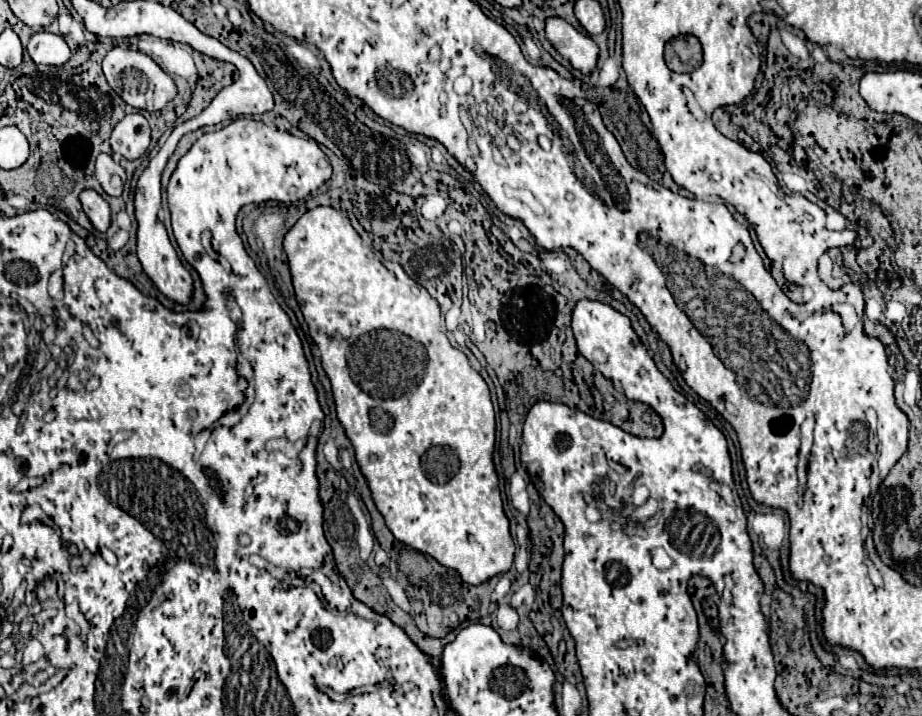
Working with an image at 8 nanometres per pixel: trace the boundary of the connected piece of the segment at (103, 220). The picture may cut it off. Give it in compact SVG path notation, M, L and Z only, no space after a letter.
M85 189L81 195L81 205L83 205L83 211L85 215L89 217L89 221L93 223L93 227L101 233L105 233L111 225L111 211L109 211L109 205L107 201L93 189Z

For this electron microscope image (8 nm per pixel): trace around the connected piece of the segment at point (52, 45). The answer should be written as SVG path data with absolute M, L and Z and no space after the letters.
M39 31L29 39L29 57L37 65L63 65L69 61L71 51L61 35Z

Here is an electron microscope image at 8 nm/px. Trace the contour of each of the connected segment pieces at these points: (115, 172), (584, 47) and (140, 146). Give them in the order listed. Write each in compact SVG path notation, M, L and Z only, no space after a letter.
M101 153L97 157L97 165L95 165L95 177L97 181L101 183L101 187L105 189L107 195L113 195L113 197L121 197L123 193L123 183L127 179L125 171L121 165L117 165L111 155L105 155Z
M551 17L545 23L545 33L551 45L583 75L591 75L597 67L599 47L589 37L579 33L573 25L559 17Z
M141 113L127 115L121 119L111 133L111 147L115 153L129 161L139 159L151 143L151 129Z

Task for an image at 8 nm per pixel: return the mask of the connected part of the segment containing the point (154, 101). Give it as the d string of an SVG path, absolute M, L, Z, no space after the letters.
M113 47L103 59L103 73L105 73L111 89L127 105L131 105L139 111L149 111L149 113L161 111L177 95L177 87L175 87L175 81L171 79L171 75L167 75L149 55L145 55L141 51Z

